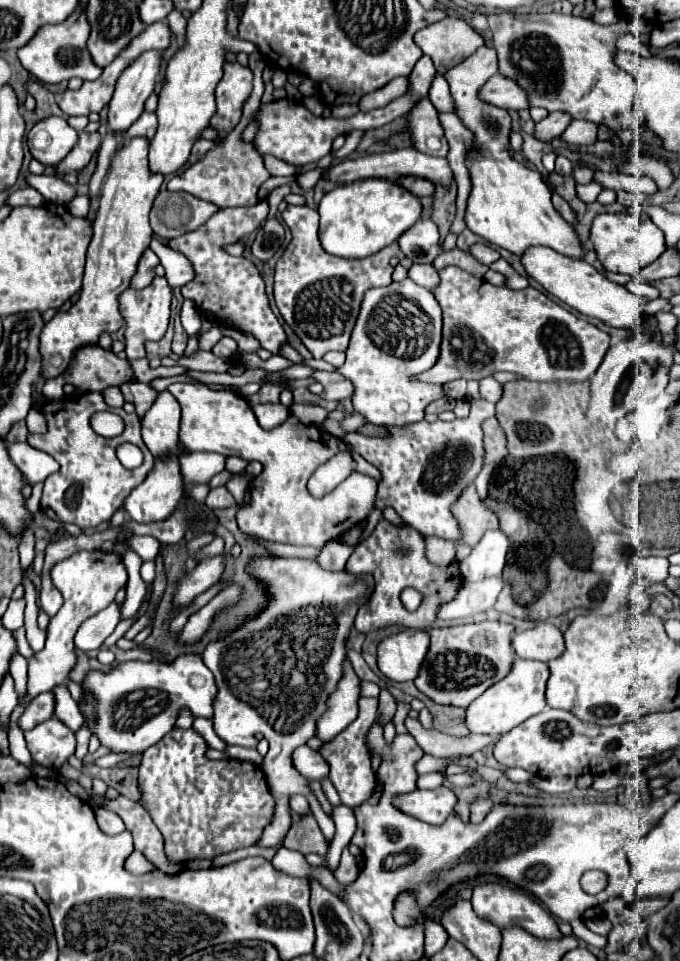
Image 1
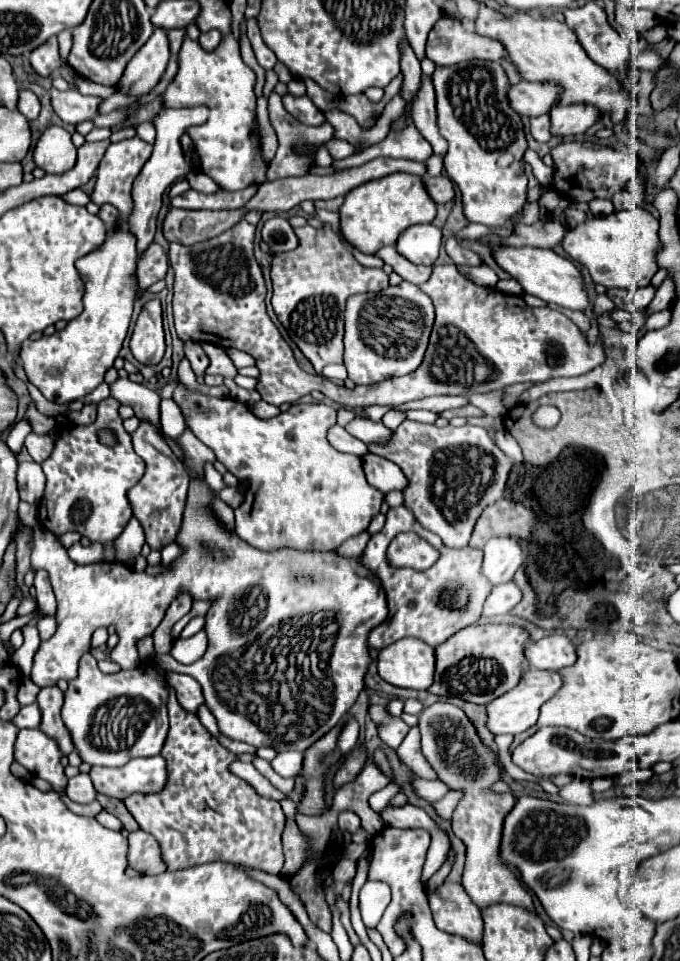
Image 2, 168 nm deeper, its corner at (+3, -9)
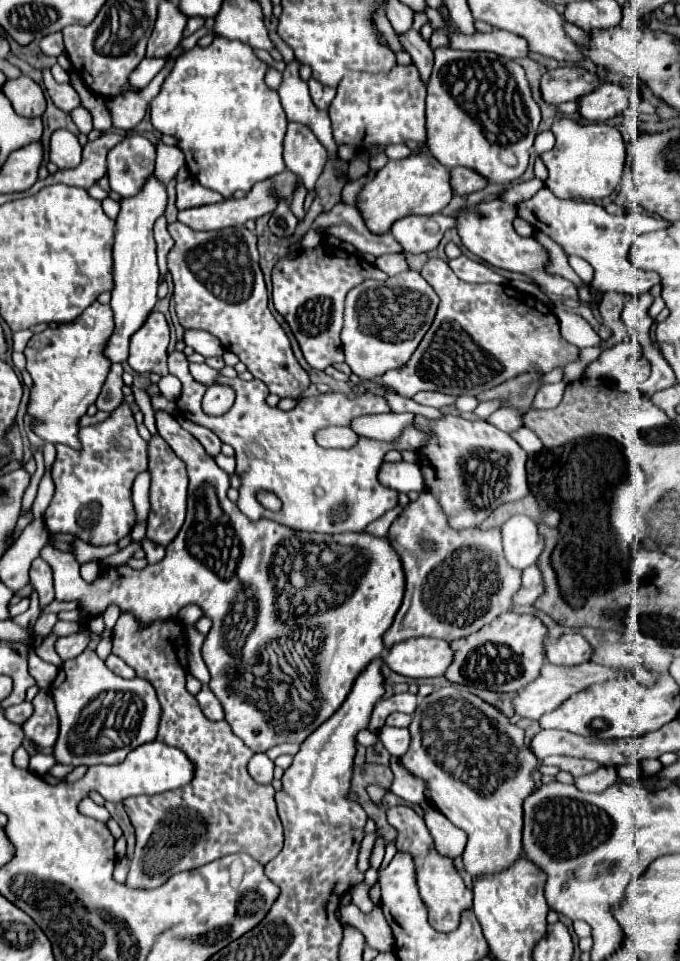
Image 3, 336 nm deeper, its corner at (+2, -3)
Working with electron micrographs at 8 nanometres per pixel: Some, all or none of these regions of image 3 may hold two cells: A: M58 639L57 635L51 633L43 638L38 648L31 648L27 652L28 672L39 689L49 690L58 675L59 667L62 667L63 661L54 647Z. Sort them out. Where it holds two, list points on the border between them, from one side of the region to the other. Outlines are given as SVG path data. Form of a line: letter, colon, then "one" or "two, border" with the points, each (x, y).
A: two, border (34, 649), (35, 653), (43, 660), (53, 663), (58, 668)

